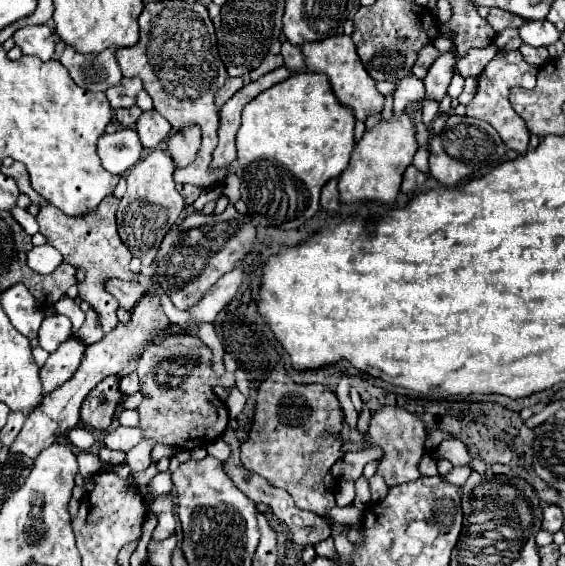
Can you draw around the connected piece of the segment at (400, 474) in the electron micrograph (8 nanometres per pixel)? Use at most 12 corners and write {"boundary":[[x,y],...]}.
{"boundary":[[382,406],[366,434],[342,420],[342,450],[380,448],[392,488],[418,480],[426,426],[404,406]]}

